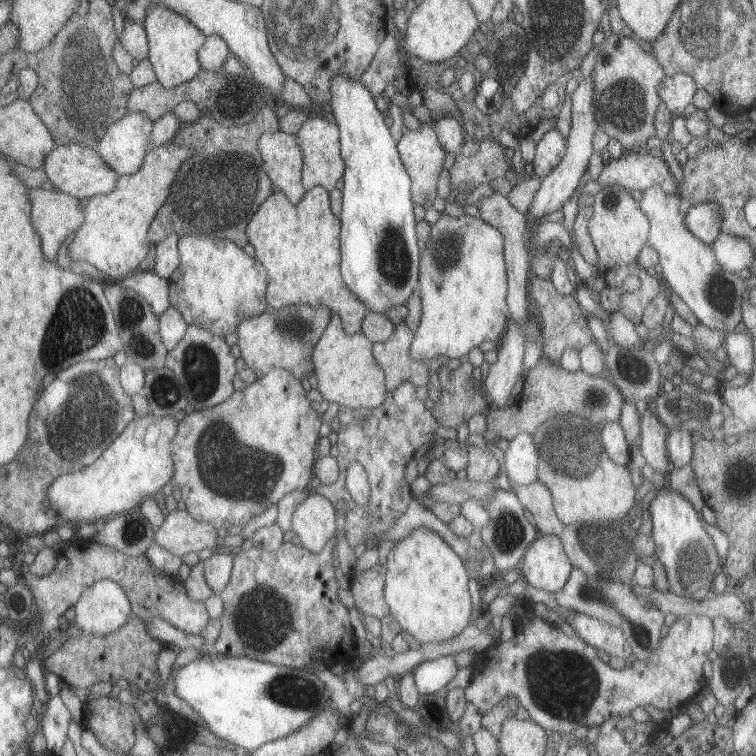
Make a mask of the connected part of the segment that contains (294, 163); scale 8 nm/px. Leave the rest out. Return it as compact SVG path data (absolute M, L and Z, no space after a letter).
M269 132L259 140L259 148L265 160L267 174L277 190L285 192L289 202L301 204L307 194L301 182L305 160L295 136L285 132Z

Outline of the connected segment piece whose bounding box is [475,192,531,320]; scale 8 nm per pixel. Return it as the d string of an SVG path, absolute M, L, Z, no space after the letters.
M497 192L485 196L479 200L479 204L475 204L479 210L479 220L487 222L489 226L497 228L503 234L505 246L503 246L503 256L505 256L505 270L507 270L507 286L509 286L509 294L507 294L507 308L509 308L509 316L511 320L525 320L527 318L527 302L531 302L529 298L529 274L531 274L531 254L527 250L527 238L525 238L525 230L527 230L527 216L521 214L519 210L515 210L509 202L507 196L501 196Z

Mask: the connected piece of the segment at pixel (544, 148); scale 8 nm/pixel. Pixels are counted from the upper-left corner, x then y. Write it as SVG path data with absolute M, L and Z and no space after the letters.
M549 130L535 146L535 158L533 158L535 176L541 180L549 176L551 170L557 168L565 152L567 152L567 138L563 138L557 130Z

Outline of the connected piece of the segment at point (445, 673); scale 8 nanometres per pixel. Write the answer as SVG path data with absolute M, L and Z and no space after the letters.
M441 656L437 660L429 660L417 666L413 672L413 682L419 694L435 694L443 686L447 686L455 674L459 672L455 664L455 656Z

